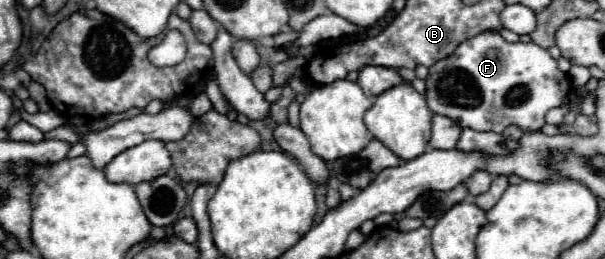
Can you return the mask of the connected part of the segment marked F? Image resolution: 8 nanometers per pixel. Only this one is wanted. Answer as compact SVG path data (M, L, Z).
M483 32L465 40L457 50L429 68L427 106L431 112L453 118L461 128L503 132L515 124L523 132L539 130L547 110L561 106L571 82L557 68L549 52L533 42L505 42L499 34Z

